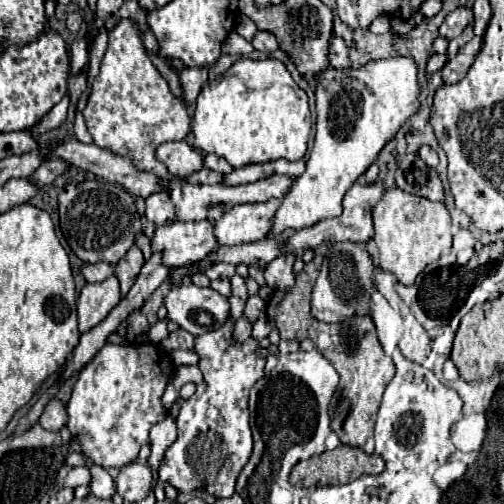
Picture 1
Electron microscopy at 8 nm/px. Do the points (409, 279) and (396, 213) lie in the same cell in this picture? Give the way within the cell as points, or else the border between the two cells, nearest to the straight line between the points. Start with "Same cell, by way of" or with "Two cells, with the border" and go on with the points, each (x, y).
Same cell, by way of (405, 246)

